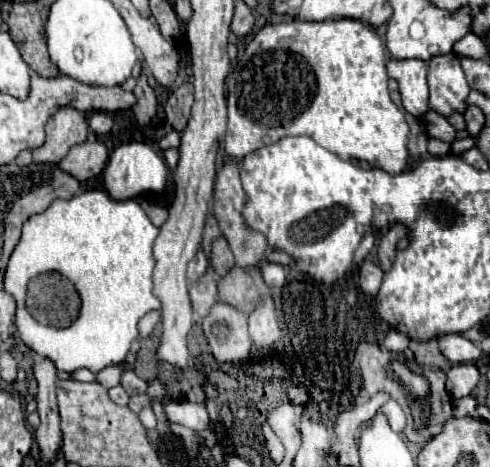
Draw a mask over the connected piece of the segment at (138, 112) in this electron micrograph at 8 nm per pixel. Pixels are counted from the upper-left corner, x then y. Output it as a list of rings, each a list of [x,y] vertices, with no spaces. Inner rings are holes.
[[[146,71],[138,77],[138,85],[134,89],[134,95],[138,97],[138,103],[132,107],[138,123],[146,125],[146,123],[152,123],[154,115],[156,115],[156,95],[152,91],[152,87],[148,85],[148,77],[146,77]]]

